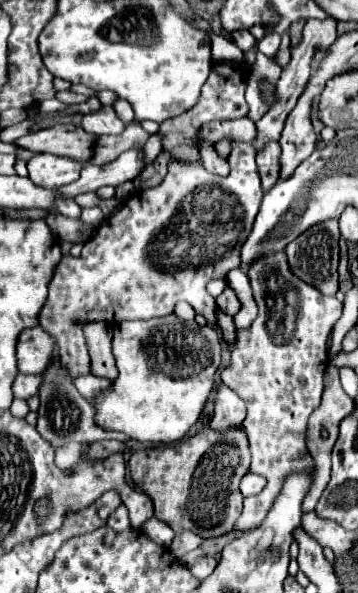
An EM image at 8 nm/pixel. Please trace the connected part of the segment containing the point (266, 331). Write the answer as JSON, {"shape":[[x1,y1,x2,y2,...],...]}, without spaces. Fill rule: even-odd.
{"shape":[[285,250,267,254,263,258,257,258,247,268,247,276,253,288,253,298,259,308,259,316,253,320,249,328,237,330,235,338,235,350,231,354,231,364,221,372,221,380,225,386,229,386,247,406,247,418,245,418,245,432,249,438,249,450,251,450,251,472,261,474,267,478,267,486,257,494,249,496,243,502,243,512,239,520,235,522,237,532,245,532,251,528,259,528,265,514,269,512,271,504,277,500,279,492,283,490,285,478,294,472,305,471,315,465,315,460,309,454,305,438,307,438,307,418,309,412,313,412,323,394,323,374,327,368,327,338,333,328,333,324,341,316,341,302,335,296,323,296,317,288,311,284,305,284,301,278,297,278,287,262]]}

